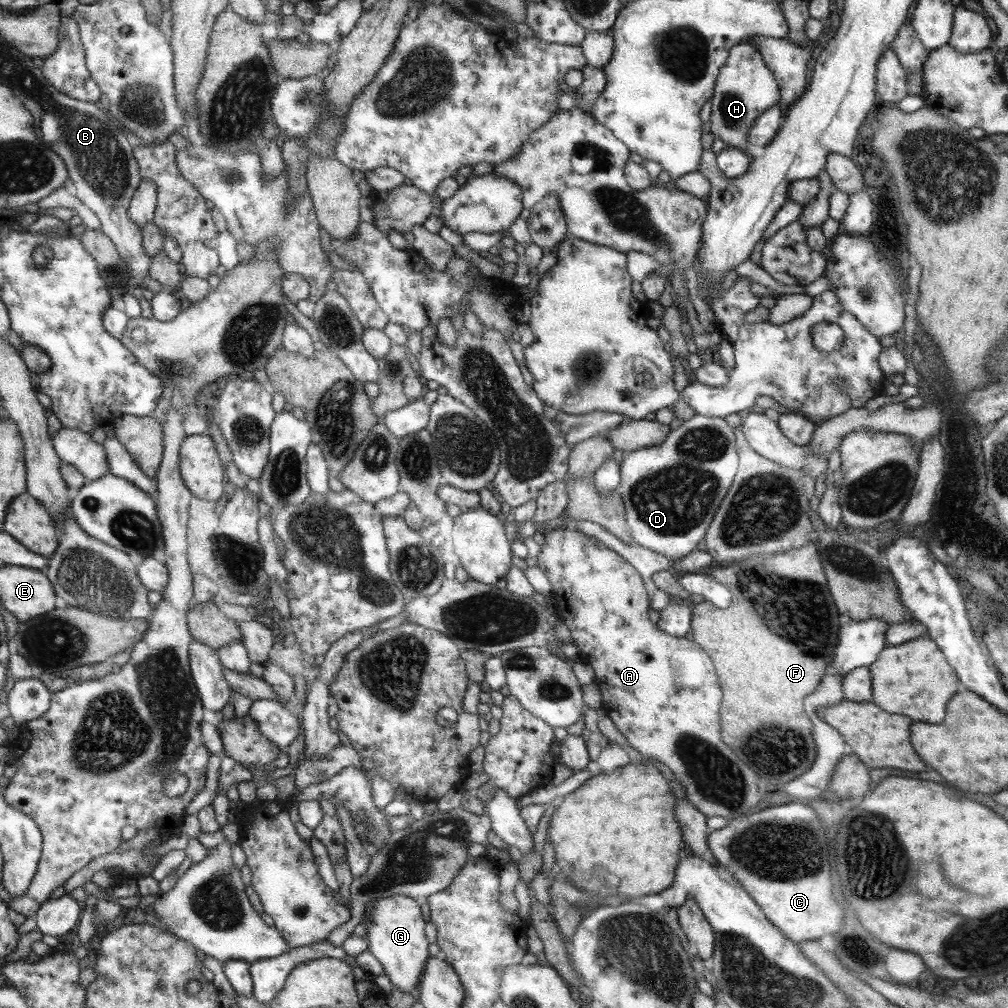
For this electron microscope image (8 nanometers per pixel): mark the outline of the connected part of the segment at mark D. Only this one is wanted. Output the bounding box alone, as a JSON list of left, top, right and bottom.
[617,414,737,560]

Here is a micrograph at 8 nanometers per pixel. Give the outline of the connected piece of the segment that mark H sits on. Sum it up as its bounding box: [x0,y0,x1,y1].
[708,43,781,151]

